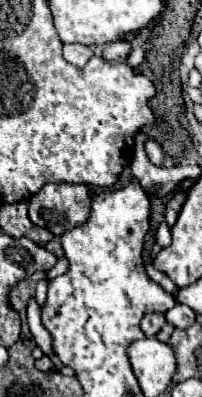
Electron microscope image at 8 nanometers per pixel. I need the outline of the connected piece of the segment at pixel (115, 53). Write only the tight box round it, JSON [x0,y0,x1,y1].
[102,40,132,62]

